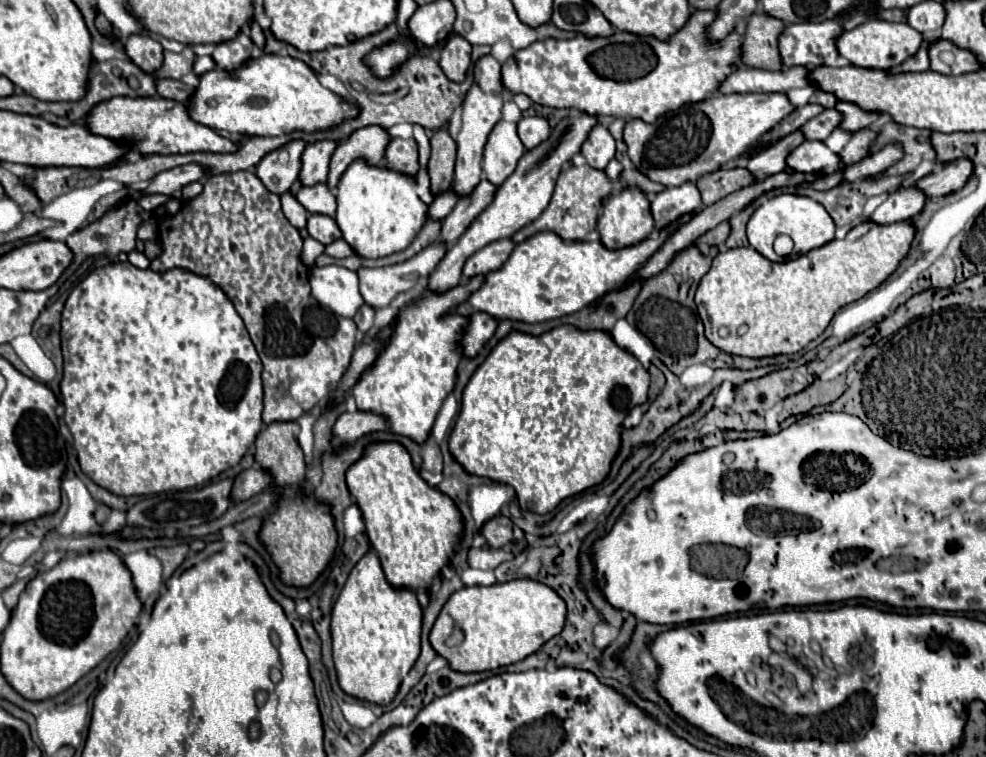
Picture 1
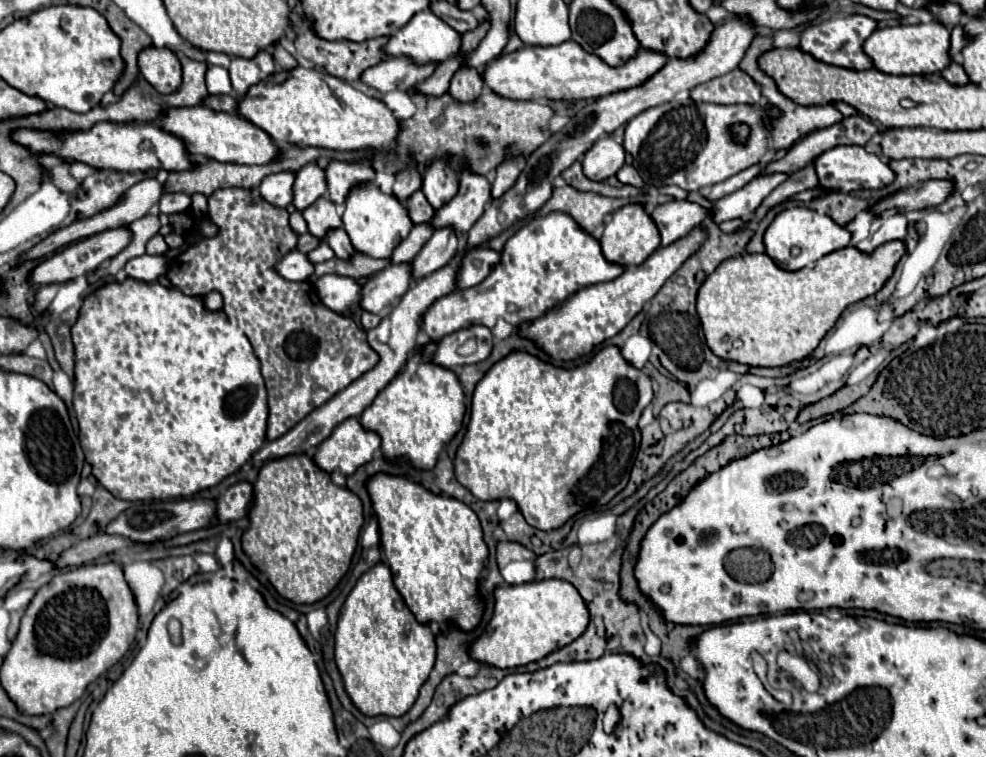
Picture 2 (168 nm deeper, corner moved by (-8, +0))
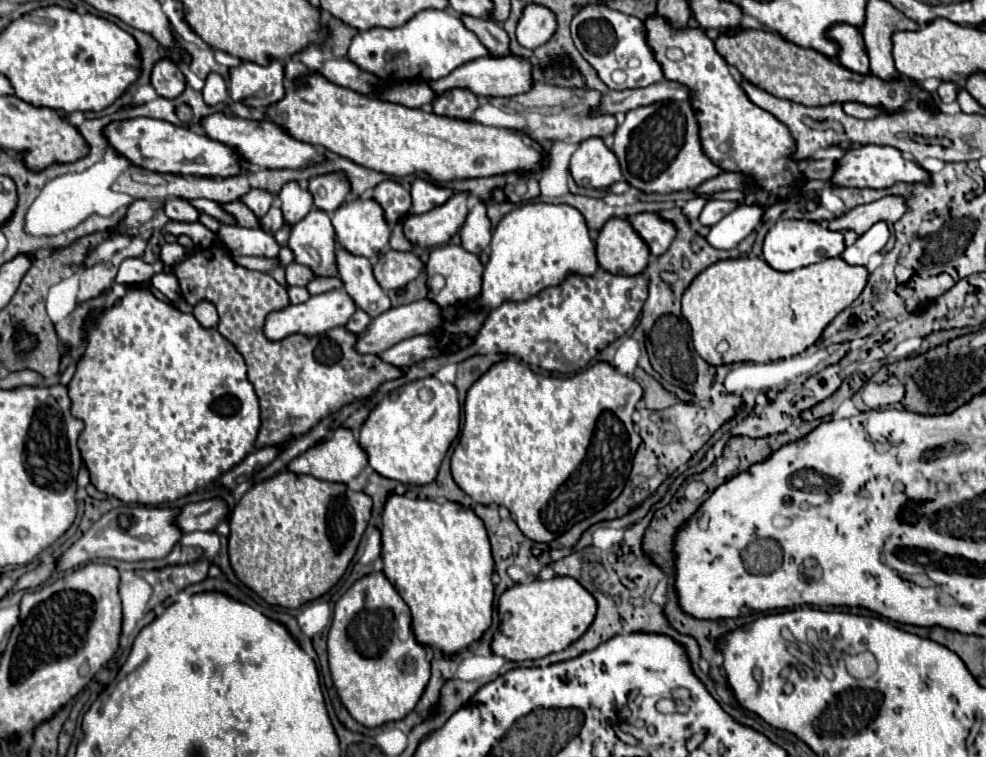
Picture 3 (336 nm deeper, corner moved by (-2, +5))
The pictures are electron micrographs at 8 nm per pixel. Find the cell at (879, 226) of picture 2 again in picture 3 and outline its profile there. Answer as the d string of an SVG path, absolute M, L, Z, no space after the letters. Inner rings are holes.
M878 221L866 233L862 233L854 245L844 249L842 259L850 265L868 265L870 257L882 251L882 247L888 243L888 237L890 237L888 223Z

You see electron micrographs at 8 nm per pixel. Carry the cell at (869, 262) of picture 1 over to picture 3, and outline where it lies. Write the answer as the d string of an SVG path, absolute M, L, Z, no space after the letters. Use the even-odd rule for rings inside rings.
M740 257L740 259L724 259L706 267L684 291L682 295L682 315L692 327L692 343L700 357L704 357L710 365L722 363L740 363L740 361L776 361L784 357L794 357L814 345L824 327L846 309L866 287L868 269L862 265L850 265L842 257L828 257L820 263L796 269L796 271L776 271L760 257ZM720 341L728 341L730 349L720 355L716 345Z

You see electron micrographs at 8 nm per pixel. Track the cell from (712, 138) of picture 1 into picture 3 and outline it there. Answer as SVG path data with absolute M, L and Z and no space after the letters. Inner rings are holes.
M660 101L632 109L626 113L624 123L616 131L612 151L620 159L624 179L638 191L694 191L704 181L722 173L722 169L704 153L700 129L690 101Z

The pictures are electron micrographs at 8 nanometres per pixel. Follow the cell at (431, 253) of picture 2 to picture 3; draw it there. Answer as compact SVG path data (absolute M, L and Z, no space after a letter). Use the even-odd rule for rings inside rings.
M386 251L378 257L374 263L374 277L382 285L382 289L400 289L406 283L414 281L422 269L424 261L416 253L404 253L404 251Z

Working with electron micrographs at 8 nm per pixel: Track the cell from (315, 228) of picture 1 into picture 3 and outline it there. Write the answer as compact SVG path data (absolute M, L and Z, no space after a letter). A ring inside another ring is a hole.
M338 247L336 267L338 267L338 275L344 281L346 293L350 293L350 297L358 301L358 307L370 313L370 317L378 317L380 313L390 309L390 299L374 279L372 265L366 257L352 255L346 249Z

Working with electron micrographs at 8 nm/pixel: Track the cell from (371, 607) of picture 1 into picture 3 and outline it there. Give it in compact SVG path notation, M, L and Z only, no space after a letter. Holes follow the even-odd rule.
M382 571L360 577L334 607L328 633L330 673L344 707L364 727L378 727L406 717L430 679L426 647L412 633L408 641L400 641L394 633L400 613L408 613L408 605Z

